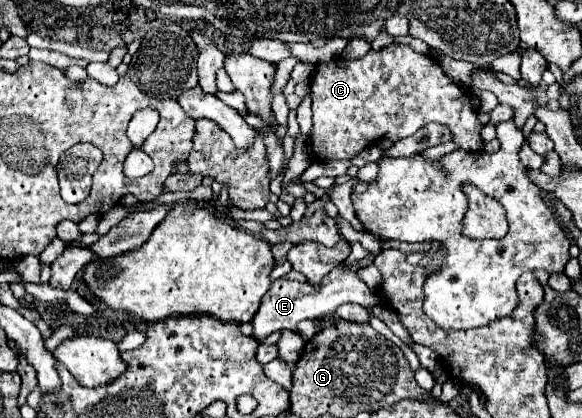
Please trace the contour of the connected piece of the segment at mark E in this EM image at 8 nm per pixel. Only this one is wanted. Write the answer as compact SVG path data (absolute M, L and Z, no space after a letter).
M341 264L337 268L333 268L333 272L329 272L321 280L321 284L309 284L309 282L301 284L301 282L291 282L287 278L279 278L271 284L269 292L263 296L261 310L257 312L257 316L251 322L253 338L263 340L265 336L269 336L277 330L283 330L283 328L293 330L301 320L327 318L345 302L355 302L355 304L363 306L365 310L373 310L379 304L379 298L375 292L371 292L371 288L367 288L367 284L355 272L345 272L341 268Z

